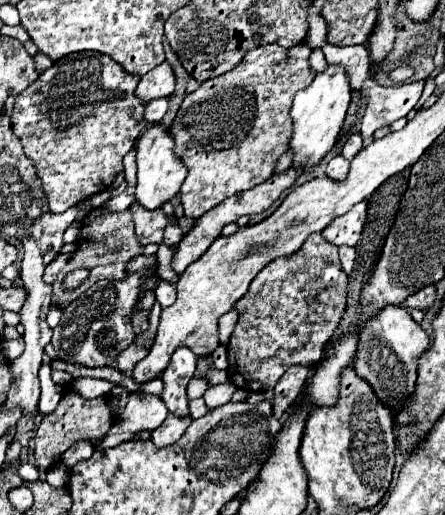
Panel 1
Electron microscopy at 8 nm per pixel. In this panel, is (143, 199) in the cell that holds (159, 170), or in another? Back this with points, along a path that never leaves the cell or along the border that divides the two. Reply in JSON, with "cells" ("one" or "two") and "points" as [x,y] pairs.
{"cells":"one","points":[[149,185]]}

